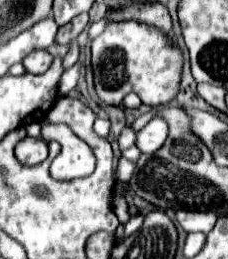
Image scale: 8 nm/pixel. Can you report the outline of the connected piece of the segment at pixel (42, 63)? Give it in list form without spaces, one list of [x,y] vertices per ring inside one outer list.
[[[37,49],[37,51],[31,51],[25,59],[23,59],[23,67],[29,71],[29,73],[43,73],[47,71],[47,67],[51,65],[51,55],[49,51],[45,49]]]

